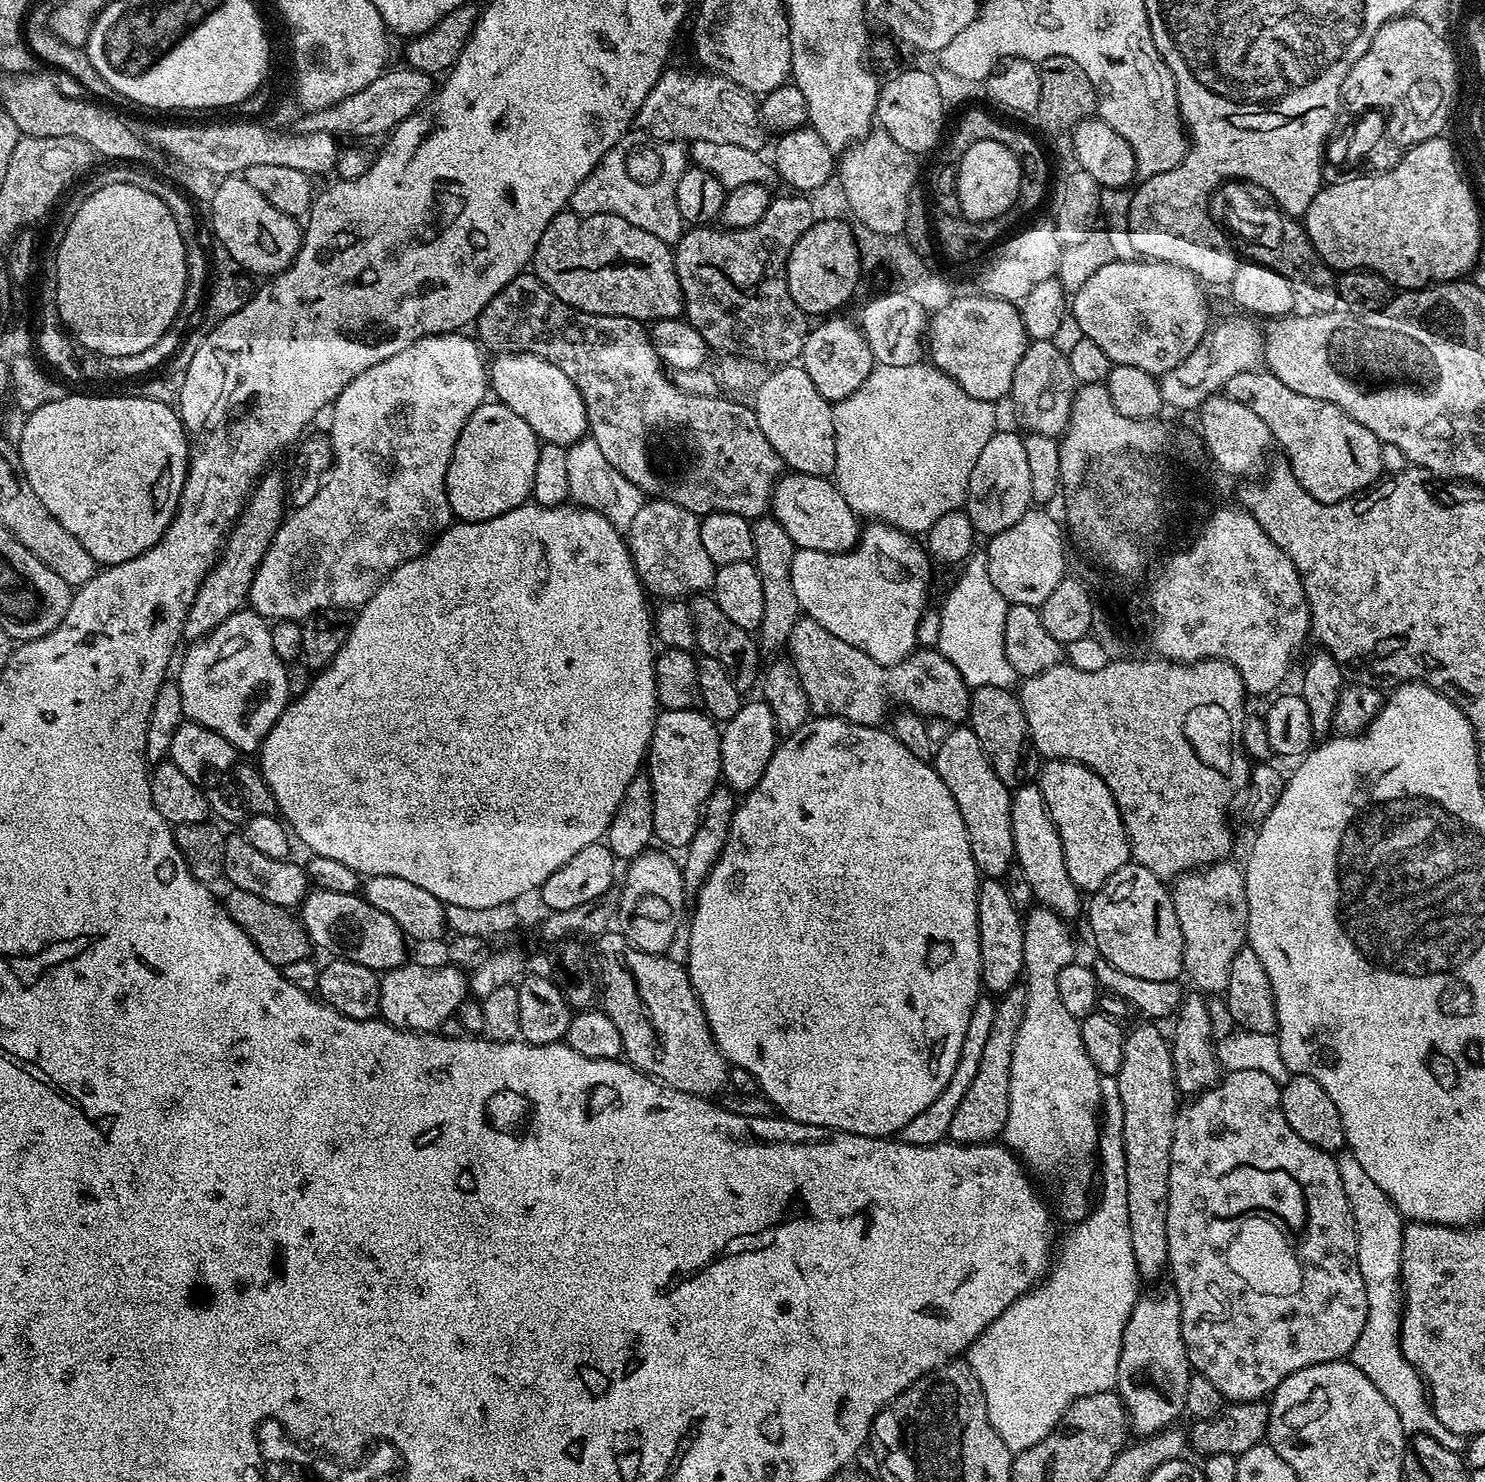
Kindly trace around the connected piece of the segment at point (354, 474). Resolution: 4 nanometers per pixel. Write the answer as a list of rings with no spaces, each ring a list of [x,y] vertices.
[[[439,332],[433,336],[418,338],[418,342],[410,342],[406,350],[398,350],[394,358],[386,358],[386,362],[378,362],[378,366],[370,366],[370,370],[362,370],[350,386],[338,394],[338,398],[330,406],[332,412],[332,428],[330,439],[332,442],[332,467],[324,476],[322,486],[306,506],[295,509],[291,514],[285,515],[284,523],[274,534],[262,562],[256,567],[254,580],[246,597],[251,611],[258,613],[269,622],[277,620],[295,620],[303,622],[307,616],[321,612],[327,608],[342,608],[345,610],[358,610],[371,598],[378,586],[398,566],[410,562],[414,557],[424,553],[429,544],[452,527],[454,517],[452,507],[446,498],[446,470],[450,466],[450,458],[454,454],[454,446],[458,442],[458,434],[462,434],[462,426],[482,406],[490,396],[490,368],[486,363],[485,353],[481,345],[471,335],[459,332]]]

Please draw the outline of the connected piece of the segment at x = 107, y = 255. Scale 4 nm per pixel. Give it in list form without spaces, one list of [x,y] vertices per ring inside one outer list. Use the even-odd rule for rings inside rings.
[[[122,184],[91,192],[86,202],[78,206],[78,214],[54,251],[57,264],[54,291],[60,322],[81,349],[97,356],[139,354],[154,346],[179,316],[188,281],[186,246],[174,214],[150,190]]]

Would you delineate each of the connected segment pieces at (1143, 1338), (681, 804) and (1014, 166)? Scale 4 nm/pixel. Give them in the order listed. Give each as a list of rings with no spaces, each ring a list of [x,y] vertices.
[[[1167,1287],[1160,1288],[1149,1296],[1144,1294],[1139,1297],[1126,1322],[1126,1330],[1122,1334],[1122,1350],[1118,1358],[1115,1391],[1120,1393],[1120,1400],[1128,1410],[1131,1431],[1140,1438],[1152,1436],[1155,1432],[1175,1425],[1179,1421],[1176,1419],[1185,1415],[1186,1386],[1193,1375],[1188,1363],[1188,1349],[1184,1347],[1180,1329],[1180,1299],[1175,1287]]]
[[[696,708],[661,711],[656,718],[652,731],[652,741],[648,744],[646,757],[646,774],[654,790],[654,830],[655,839],[661,840],[663,847],[668,850],[682,850],[694,838],[694,830],[698,830],[698,818],[702,814],[702,806],[706,798],[721,783],[720,774],[720,734],[717,721],[707,712]]]
[[[997,140],[976,142],[960,156],[956,169],[956,193],[960,215],[966,220],[993,220],[1011,207],[1018,198],[1020,186],[1020,159]]]

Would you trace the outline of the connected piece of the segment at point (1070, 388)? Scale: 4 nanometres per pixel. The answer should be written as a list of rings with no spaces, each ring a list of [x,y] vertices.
[[[1033,340],[1029,343],[1022,354],[1022,362],[1018,362],[1018,370],[1014,370],[1010,401],[1028,432],[1060,438],[1070,422],[1071,404],[1078,385],[1074,370],[1070,370],[1068,353],[1058,345],[1050,340]]]

